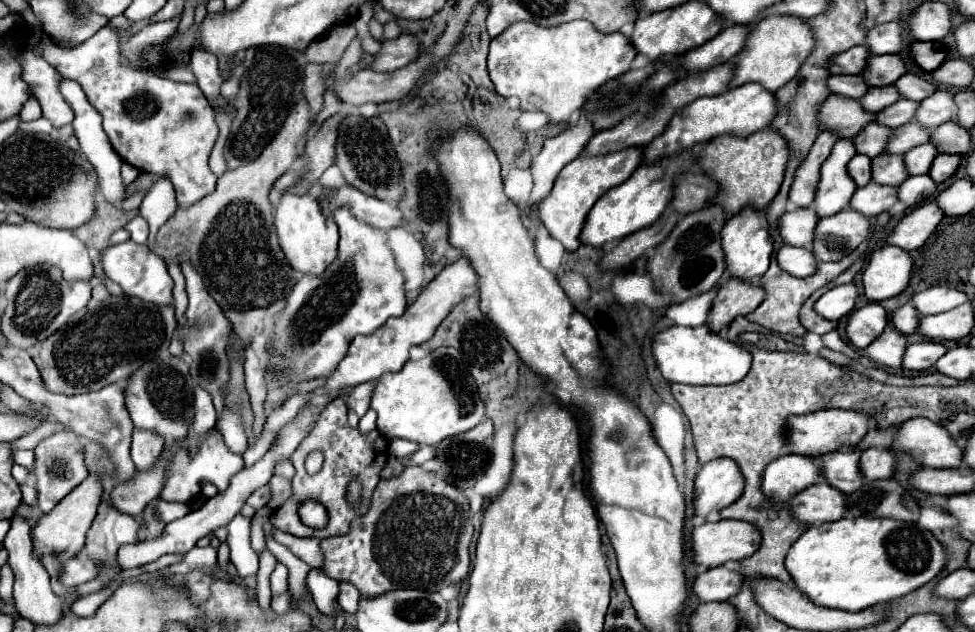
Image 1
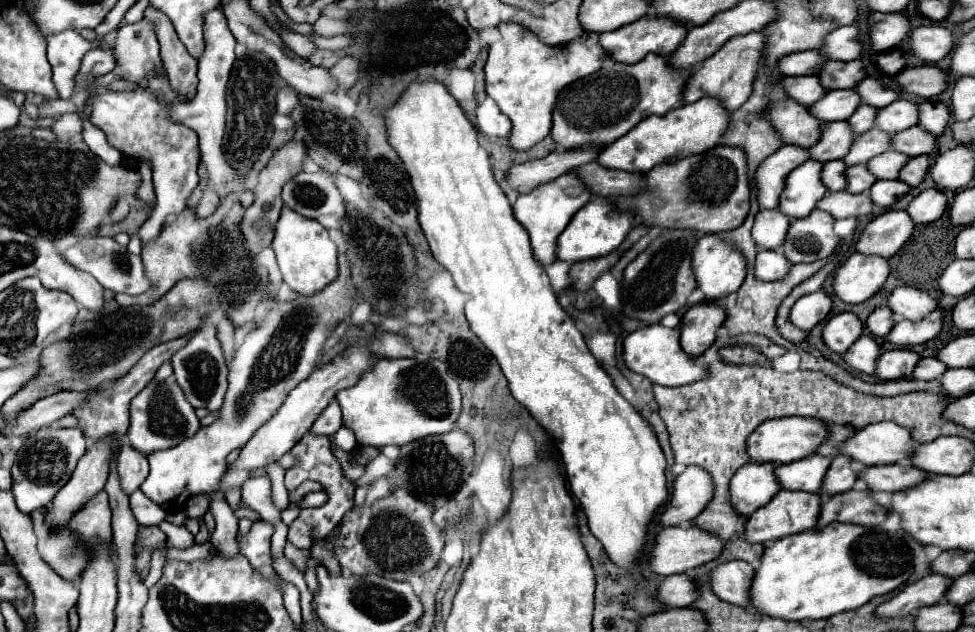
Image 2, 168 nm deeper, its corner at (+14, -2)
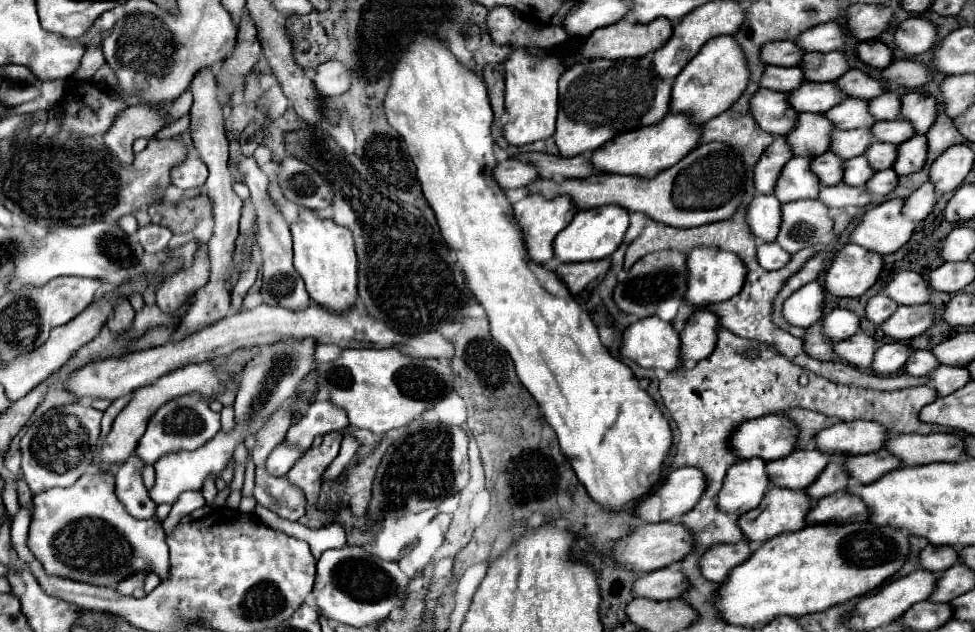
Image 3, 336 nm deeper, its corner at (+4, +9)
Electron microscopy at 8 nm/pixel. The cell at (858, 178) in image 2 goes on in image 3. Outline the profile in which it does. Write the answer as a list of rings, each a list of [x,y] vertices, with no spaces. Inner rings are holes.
[[[864,156],[850,158],[844,162],[844,180],[848,186],[864,186],[874,176],[874,170],[868,166]]]

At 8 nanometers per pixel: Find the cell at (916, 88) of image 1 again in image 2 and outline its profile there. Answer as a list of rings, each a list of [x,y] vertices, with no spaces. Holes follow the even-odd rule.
[[[864,77],[860,81],[860,85],[856,85],[856,91],[862,97],[862,103],[876,105],[878,109],[900,99],[900,93],[896,93],[894,89],[884,85],[880,79],[872,79],[872,77]]]

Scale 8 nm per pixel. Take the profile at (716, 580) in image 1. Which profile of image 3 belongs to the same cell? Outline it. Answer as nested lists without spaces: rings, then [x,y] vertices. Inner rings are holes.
[[[660,568],[648,574],[642,574],[634,586],[634,596],[652,598],[652,600],[674,600],[680,598],[690,588],[686,576],[680,570]]]

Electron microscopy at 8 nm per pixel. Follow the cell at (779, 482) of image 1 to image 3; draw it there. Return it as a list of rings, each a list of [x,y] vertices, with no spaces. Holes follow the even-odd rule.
[[[738,460],[726,472],[724,486],[718,494],[718,508],[726,514],[746,514],[758,508],[770,480],[764,472],[764,460]]]

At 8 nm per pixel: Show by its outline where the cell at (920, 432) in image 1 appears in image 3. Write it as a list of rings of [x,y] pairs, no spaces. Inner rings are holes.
[[[836,422],[834,426],[824,428],[816,434],[814,446],[818,450],[824,450],[826,454],[870,454],[874,450],[880,450],[888,436],[888,430],[884,430],[878,422]]]

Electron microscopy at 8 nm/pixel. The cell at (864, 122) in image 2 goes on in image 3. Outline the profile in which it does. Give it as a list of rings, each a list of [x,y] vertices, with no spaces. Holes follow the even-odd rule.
[[[844,98],[838,106],[832,106],[824,114],[830,118],[830,122],[834,122],[838,130],[870,128],[874,124],[874,118],[868,112],[868,102],[858,98]]]

